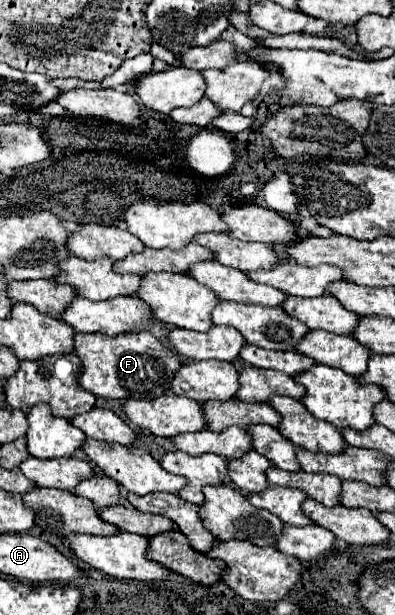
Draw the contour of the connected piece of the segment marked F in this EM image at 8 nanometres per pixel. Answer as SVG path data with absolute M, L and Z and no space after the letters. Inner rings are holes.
M135 330L123 332L117 336L103 334L75 334L75 356L81 360L81 388L103 398L155 398L161 394L171 394L169 382L171 376L179 370L179 356L163 346L151 332Z

